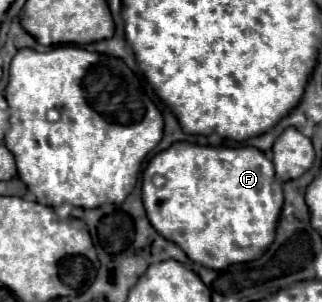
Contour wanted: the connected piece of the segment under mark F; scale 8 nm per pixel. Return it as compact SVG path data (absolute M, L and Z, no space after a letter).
M176 142L156 154L142 174L142 200L152 226L170 242L176 242L190 260L212 270L260 258L276 236L278 216L284 204L282 182L274 174L272 162L252 146L200 146Z

